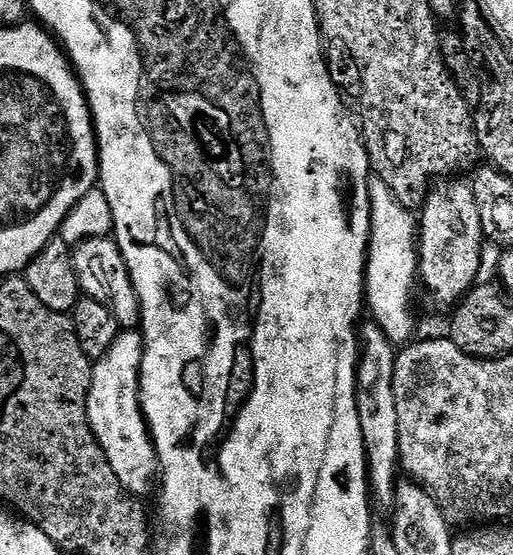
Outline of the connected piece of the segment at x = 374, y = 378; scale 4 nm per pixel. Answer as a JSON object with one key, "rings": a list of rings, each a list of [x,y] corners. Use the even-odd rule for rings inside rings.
{"rings":[[[364,322],[359,329],[359,360],[357,368],[356,408],[363,432],[365,460],[369,471],[370,492],[374,502],[392,510],[396,503],[399,482],[400,455],[398,453],[398,418],[395,410],[394,373],[396,348],[379,329],[377,323]]]}

